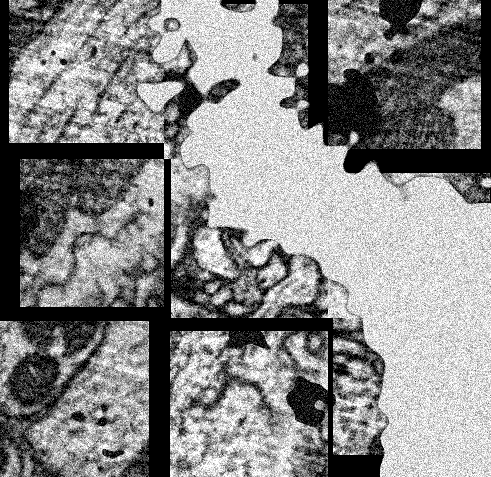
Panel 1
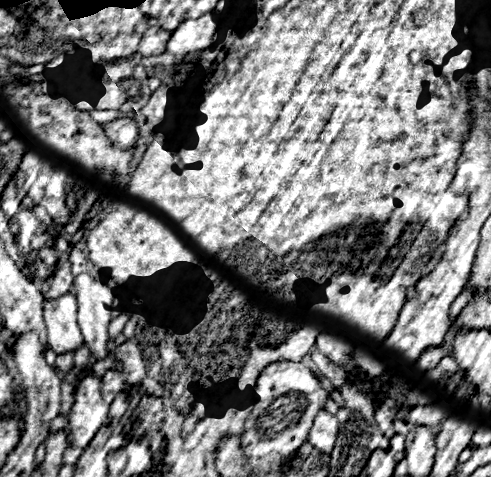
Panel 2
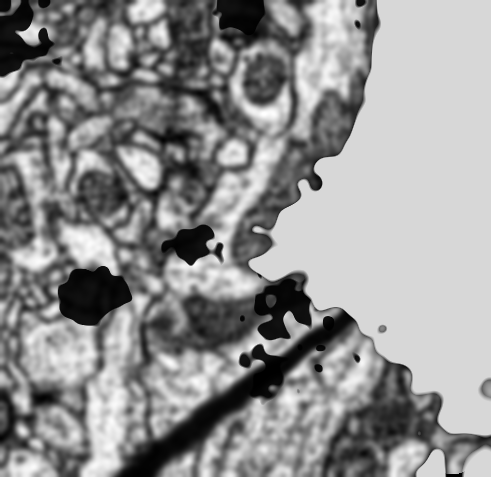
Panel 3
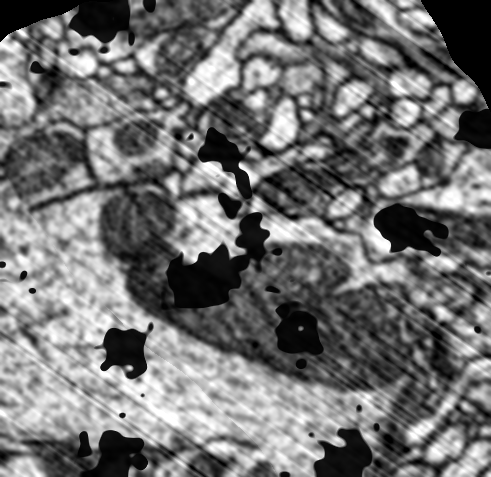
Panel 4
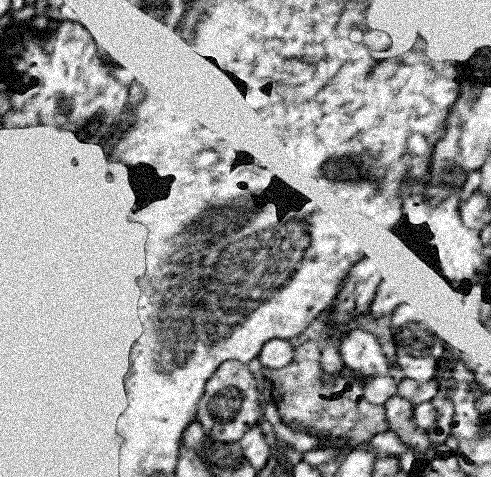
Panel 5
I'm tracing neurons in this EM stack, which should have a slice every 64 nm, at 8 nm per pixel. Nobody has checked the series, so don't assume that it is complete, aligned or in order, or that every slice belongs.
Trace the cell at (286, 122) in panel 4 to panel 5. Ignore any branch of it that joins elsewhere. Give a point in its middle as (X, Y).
(359, 351)

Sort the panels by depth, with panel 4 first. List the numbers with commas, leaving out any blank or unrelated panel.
4, 1, 2, 3, 5

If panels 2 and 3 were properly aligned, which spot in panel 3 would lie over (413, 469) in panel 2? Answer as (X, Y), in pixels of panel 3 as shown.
(124, 39)

